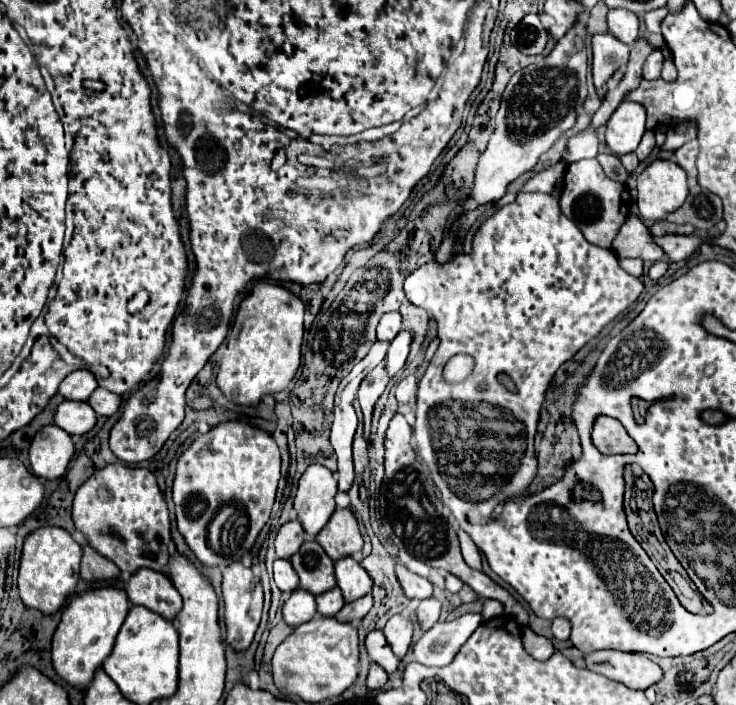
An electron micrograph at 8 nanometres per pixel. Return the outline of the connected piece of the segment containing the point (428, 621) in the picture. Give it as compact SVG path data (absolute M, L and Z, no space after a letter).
M434 597L420 601L420 605L418 605L418 623L420 623L422 631L428 631L430 627L434 627L438 623L438 617L440 617L440 603Z

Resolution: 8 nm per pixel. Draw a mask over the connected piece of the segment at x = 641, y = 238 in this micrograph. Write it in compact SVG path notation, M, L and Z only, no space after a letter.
M630 215L624 221L620 233L612 243L612 251L618 257L638 257L652 263L660 261L664 255L664 251L654 243L650 229L636 215Z

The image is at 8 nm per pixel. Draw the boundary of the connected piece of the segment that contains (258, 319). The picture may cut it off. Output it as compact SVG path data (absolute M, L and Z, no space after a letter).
M258 283L240 303L228 333L226 357L218 371L218 389L236 405L254 407L266 395L284 391L296 377L302 361L304 303L280 285Z

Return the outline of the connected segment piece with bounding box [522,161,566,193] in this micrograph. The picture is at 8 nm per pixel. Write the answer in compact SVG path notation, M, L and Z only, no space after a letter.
M558 161L556 165L548 167L548 169L540 171L540 173L536 173L522 189L524 189L524 191L542 191L542 193L550 193L552 187L556 185L556 181L560 179L564 167L566 167L566 163Z

